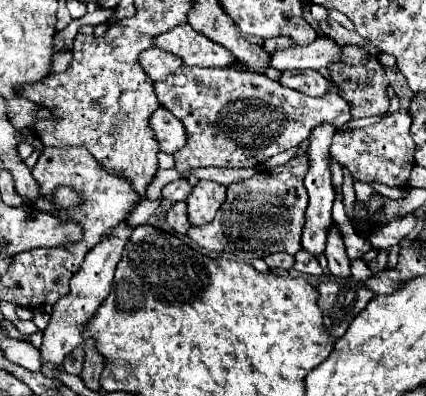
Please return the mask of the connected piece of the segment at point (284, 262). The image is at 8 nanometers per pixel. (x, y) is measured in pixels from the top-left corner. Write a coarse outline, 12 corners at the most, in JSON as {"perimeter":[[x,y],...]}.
{"perimeter":[[287,252],[263,258],[269,268],[293,268],[293,256]]}

